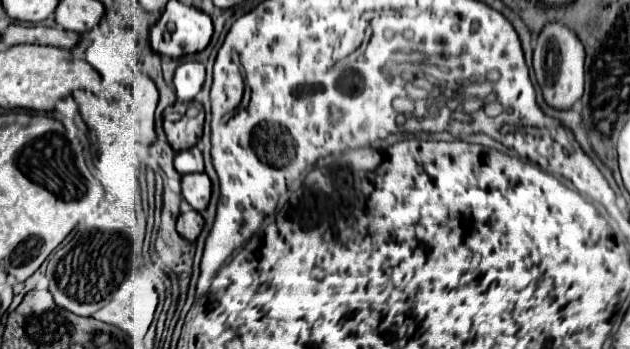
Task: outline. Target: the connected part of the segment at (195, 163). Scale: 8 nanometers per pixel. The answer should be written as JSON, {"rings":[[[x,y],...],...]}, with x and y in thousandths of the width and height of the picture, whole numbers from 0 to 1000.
{"rings":[[[316,424],[290,430],[278,447],[278,487],[284,499],[303,499],[303,493],[322,493],[322,447]]]}

